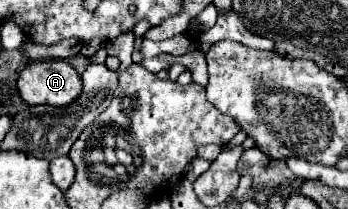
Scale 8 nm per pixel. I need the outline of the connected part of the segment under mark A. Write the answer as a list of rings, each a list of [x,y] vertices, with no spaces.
[[[64,59],[34,61],[20,71],[18,91],[28,105],[68,107],[82,95],[82,79]]]

